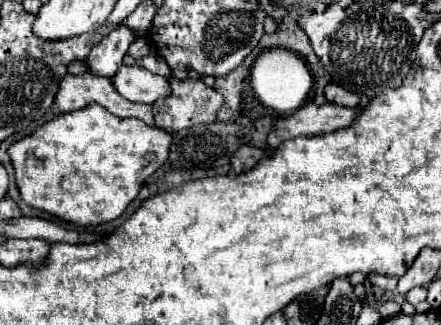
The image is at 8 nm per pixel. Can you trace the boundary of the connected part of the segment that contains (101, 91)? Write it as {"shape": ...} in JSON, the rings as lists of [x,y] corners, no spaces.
{"shape":[[[87,72],[83,76],[67,74],[61,80],[61,86],[59,86],[59,92],[55,98],[55,106],[61,112],[73,112],[73,110],[81,110],[89,104],[101,104],[103,108],[107,108],[109,112],[113,112],[119,118],[139,118],[151,126],[155,124],[151,106],[135,104],[135,102],[121,98],[113,90],[111,78],[93,78]]]}

